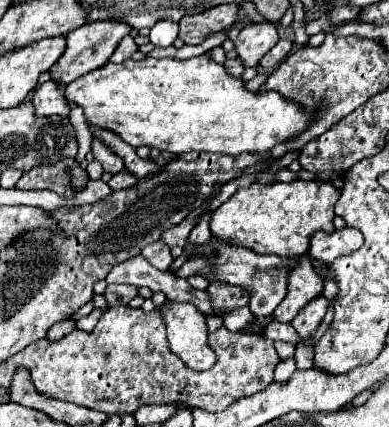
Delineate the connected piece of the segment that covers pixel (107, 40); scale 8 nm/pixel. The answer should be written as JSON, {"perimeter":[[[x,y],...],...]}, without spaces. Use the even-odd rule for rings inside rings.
{"perimeter":[[[95,21],[95,23],[87,23],[75,31],[71,31],[67,35],[67,49],[65,53],[59,57],[59,61],[51,67],[51,77],[61,81],[61,83],[71,83],[77,77],[99,69],[103,63],[109,61],[109,57],[113,55],[113,51],[117,49],[119,41],[131,33],[131,27],[121,23],[121,21]]]}

